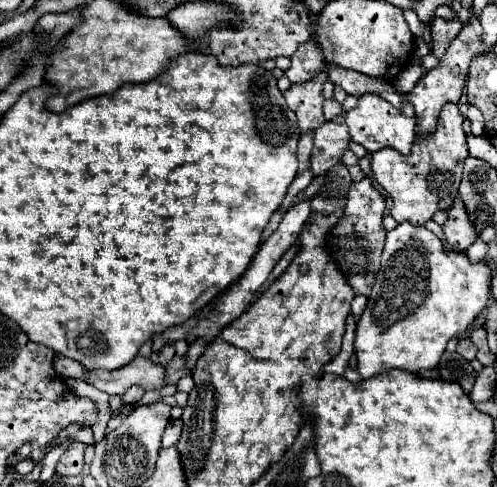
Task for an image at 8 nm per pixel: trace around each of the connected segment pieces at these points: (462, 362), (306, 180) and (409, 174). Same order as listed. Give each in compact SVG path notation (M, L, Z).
M457 352L453 354L447 354L441 358L441 364L439 364L439 370L441 370L441 378L443 380L449 380L449 382L457 382L463 386L463 390L469 394L473 384L475 384L475 378L477 378L477 372L473 370L473 366Z
M310 166L303 172L303 174L298 175L290 185L279 209L288 208L297 194L311 183L313 176L314 174L311 171Z
M449 102L441 110L441 118L437 120L437 130L427 136L417 136L409 154L401 156L401 152L393 148L381 148L371 156L373 178L383 186L385 192L393 198L391 216L397 222L411 222L415 226L423 226L437 210L451 208L453 198L459 190L463 160L469 156L467 152L467 136L463 132L463 114L457 104Z

